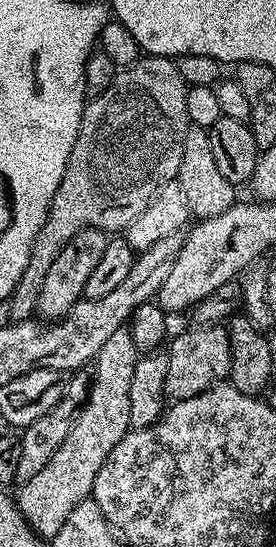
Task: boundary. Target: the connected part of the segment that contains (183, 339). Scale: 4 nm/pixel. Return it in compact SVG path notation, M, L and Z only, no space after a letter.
M223 324L192 327L189 333L180 333L167 346L168 366L164 380L164 396L175 403L202 395L211 385L221 384L232 372L232 352L228 330Z

